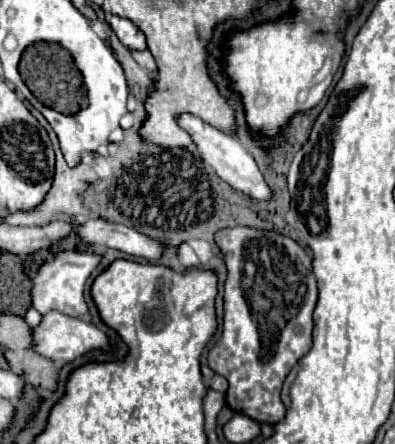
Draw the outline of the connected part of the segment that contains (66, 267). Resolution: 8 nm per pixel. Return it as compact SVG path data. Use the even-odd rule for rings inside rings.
M60 251L52 261L44 261L38 267L36 275L32 277L32 307L42 315L48 311L60 311L70 317L86 315L88 313L86 285L98 261L100 261L98 255L82 251Z

